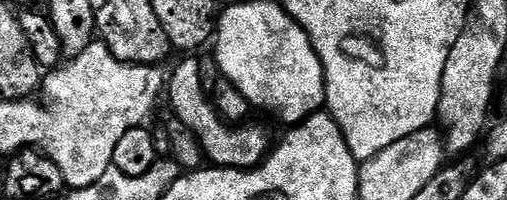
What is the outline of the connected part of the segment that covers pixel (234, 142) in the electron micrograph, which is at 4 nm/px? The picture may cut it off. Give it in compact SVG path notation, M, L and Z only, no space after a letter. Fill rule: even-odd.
M184 56L173 68L166 82L166 98L172 101L172 110L177 114L179 125L184 126L200 143L204 157L213 167L229 170L250 170L260 165L270 153L270 141L264 130L249 124L229 124L216 112L198 76L199 61L192 56Z

